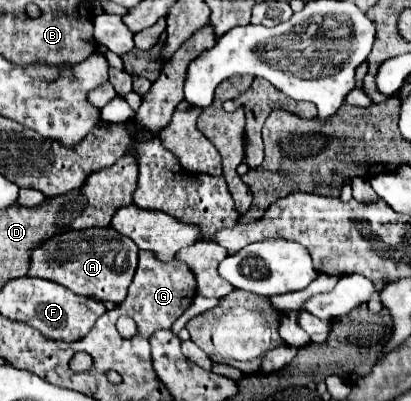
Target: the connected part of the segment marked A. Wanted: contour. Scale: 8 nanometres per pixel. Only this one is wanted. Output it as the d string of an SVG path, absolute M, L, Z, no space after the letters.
M111 227L65 231L31 249L27 275L55 281L85 297L121 303L127 297L127 289L137 269L137 255L139 247L129 237L123 237Z

